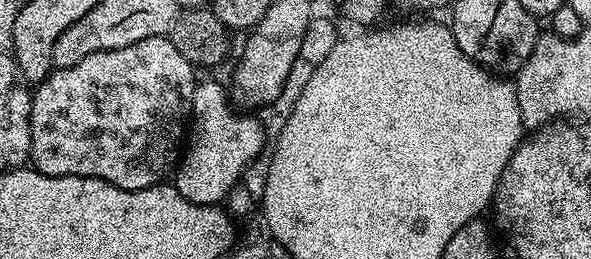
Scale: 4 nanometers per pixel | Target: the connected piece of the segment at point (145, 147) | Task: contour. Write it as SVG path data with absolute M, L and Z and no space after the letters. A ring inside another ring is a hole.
M168 36L138 40L138 44L126 44L126 48L92 52L90 56L78 60L78 64L53 69L52 73L35 87L32 95L32 115L30 116L31 165L41 174L97 178L127 190L141 190L163 183L167 179L164 177L167 174L169 177L173 173L178 162L178 151L186 138L186 123L189 121L192 112L192 94L196 91L198 81L197 75L194 76L192 73L194 73L192 63L186 60L186 56L182 56L182 52L178 52L178 48L174 48L172 39Z

